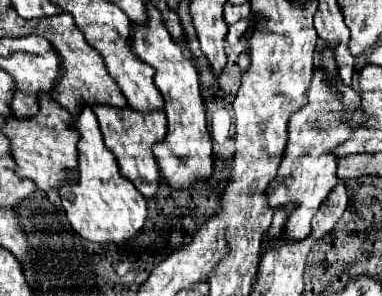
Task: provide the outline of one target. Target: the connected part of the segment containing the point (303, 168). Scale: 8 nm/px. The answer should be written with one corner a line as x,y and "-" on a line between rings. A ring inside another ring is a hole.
315,67
313,81
307,89
307,105
297,113
293,113
293,117
289,119
289,145
285,147
285,157
281,157
279,173
269,183
269,189
265,193
269,207
277,209
287,203
293,203
295,209
289,213
283,225
285,233
281,233
279,239
263,241
261,245
263,251
285,241
287,243
303,241
311,233
313,215
337,185
337,177
335,177
337,157
331,155
331,149
347,139
347,137
337,137
337,131
347,129
347,125
357,127
361,123
363,123
363,109
361,109
359,93
347,87
339,75
335,79
329,79
321,67

